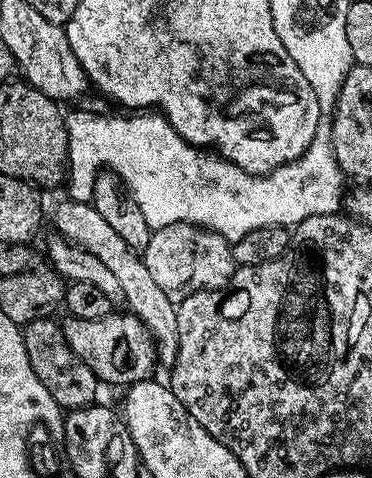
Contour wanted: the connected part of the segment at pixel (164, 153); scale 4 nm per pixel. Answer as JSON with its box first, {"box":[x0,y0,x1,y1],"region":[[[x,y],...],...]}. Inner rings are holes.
{"box":[65,111,347,241],"region":[[[73,111],[65,115],[65,142],[69,150],[67,164],[67,188],[74,200],[89,201],[93,197],[93,186],[98,174],[106,169],[121,178],[129,196],[139,205],[139,213],[147,221],[151,229],[175,225],[176,223],[195,223],[199,227],[208,227],[210,231],[219,233],[225,239],[236,241],[247,237],[255,229],[264,227],[283,227],[292,229],[312,215],[332,215],[325,203],[305,203],[309,195],[313,199],[321,199],[321,195],[333,195],[333,199],[343,199],[346,190],[347,176],[337,164],[333,152],[333,133],[329,129],[319,129],[313,134],[308,151],[304,151],[297,159],[290,159],[279,167],[274,167],[269,174],[252,175],[239,169],[233,163],[222,159],[216,153],[194,147],[165,120],[160,113],[117,113],[121,115],[100,115],[97,111]],[[285,175],[293,175],[297,179],[297,187],[293,191],[285,191],[289,187],[289,179]],[[313,175],[313,191],[309,191],[309,179]],[[285,195],[297,195],[297,203],[285,203]]]}

